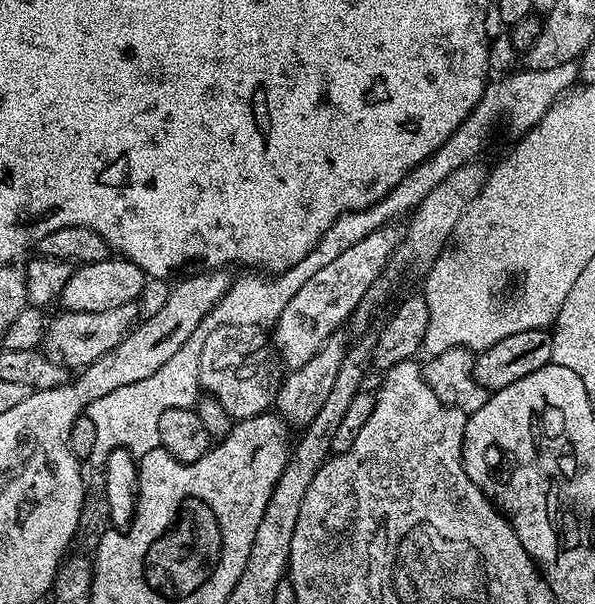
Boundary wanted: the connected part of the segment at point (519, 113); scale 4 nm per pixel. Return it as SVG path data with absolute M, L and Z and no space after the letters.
M577 60L560 63L559 66L549 67L547 70L510 71L500 78L490 79L485 85L483 98L475 106L470 114L458 128L453 131L451 138L435 150L433 156L429 156L419 166L412 168L397 184L387 193L385 198L369 208L358 212L348 212L340 216L336 222L319 238L319 242L309 251L307 258L299 258L295 266L291 266L286 272L276 274L245 274L232 281L225 297L212 308L205 316L205 321L200 324L191 338L179 346L179 352L172 355L155 374L149 378L143 378L143 382L131 382L131 386L119 386L119 390L111 390L111 394L103 394L95 402L91 402L87 414L91 422L95 424L95 450L92 459L97 462L104 461L116 448L126 448L136 458L145 456L151 450L161 447L159 442L159 417L163 410L172 408L193 408L199 399L199 354L203 350L205 335L213 332L216 328L227 326L272 326L276 324L279 314L283 314L283 306L295 298L295 294L323 266L335 262L343 250L355 246L355 242L367 238L375 230L379 230L384 224L395 222L399 216L408 217L443 182L445 178L451 178L455 170L459 170L465 164L472 164L478 159L477 151L485 144L485 139L493 132L493 127L505 116L505 124L516 134L524 134L547 114L547 110L556 100L560 100L566 92L570 91L579 80L579 64Z

